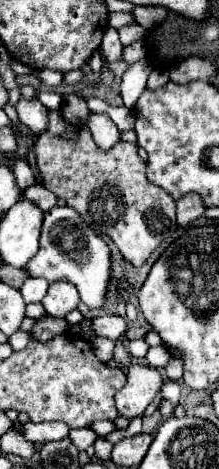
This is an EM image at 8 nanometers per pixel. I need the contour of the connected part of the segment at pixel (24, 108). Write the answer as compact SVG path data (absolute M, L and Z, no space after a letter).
M21 96L17 102L17 114L19 114L19 120L35 136L39 136L39 132L43 132L43 128L47 128L47 108L37 98L27 100Z

